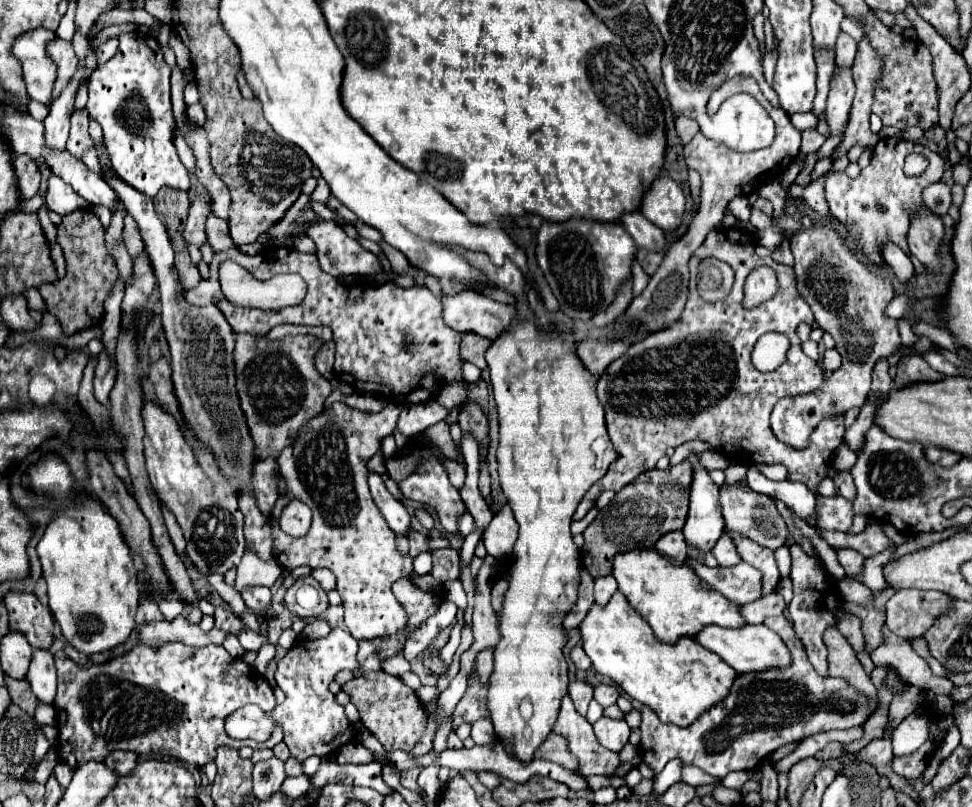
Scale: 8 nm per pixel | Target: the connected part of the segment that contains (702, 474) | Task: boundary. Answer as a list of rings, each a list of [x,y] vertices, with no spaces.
[[[689,454],[687,460],[693,464],[693,486],[687,522],[683,526],[685,540],[699,552],[709,552],[723,534],[721,506],[717,502],[717,486],[709,478],[707,470],[697,462],[697,454]]]

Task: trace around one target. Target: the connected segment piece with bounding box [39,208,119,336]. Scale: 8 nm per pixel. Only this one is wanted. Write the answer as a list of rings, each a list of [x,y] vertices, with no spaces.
[[[77,208],[65,214],[61,224],[57,224],[57,242],[63,248],[67,260],[67,274],[57,282],[43,284],[39,292],[47,304],[47,312],[61,322],[65,336],[73,336],[79,330],[99,324],[103,316],[103,302],[119,278],[115,260],[105,248],[103,232],[103,224],[89,208]]]

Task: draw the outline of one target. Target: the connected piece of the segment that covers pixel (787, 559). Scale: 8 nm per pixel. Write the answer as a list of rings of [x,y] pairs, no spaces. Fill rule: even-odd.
[[[787,546],[779,548],[775,552],[775,556],[777,556],[777,564],[779,564],[781,576],[789,576],[789,572],[791,572],[791,554],[789,554],[789,548]]]

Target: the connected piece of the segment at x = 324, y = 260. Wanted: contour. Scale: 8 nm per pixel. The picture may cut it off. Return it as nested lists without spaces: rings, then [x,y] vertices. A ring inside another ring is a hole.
[[[315,218],[305,234],[315,242],[319,254],[319,266],[323,272],[339,276],[373,276],[383,268],[375,254],[359,246],[357,240],[349,238],[343,228],[333,220]]]

